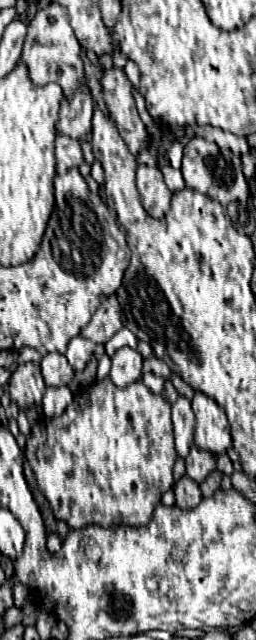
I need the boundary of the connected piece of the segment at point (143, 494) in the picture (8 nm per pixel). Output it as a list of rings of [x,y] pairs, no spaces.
[[[105,378],[93,384],[85,394],[77,396],[61,416],[41,418],[28,437],[24,456],[57,520],[65,520],[71,528],[89,524],[143,526],[151,520],[163,492],[171,490],[175,484],[173,464],[177,452],[173,444],[171,404],[161,394],[153,394],[141,380],[127,388],[117,388]]]

